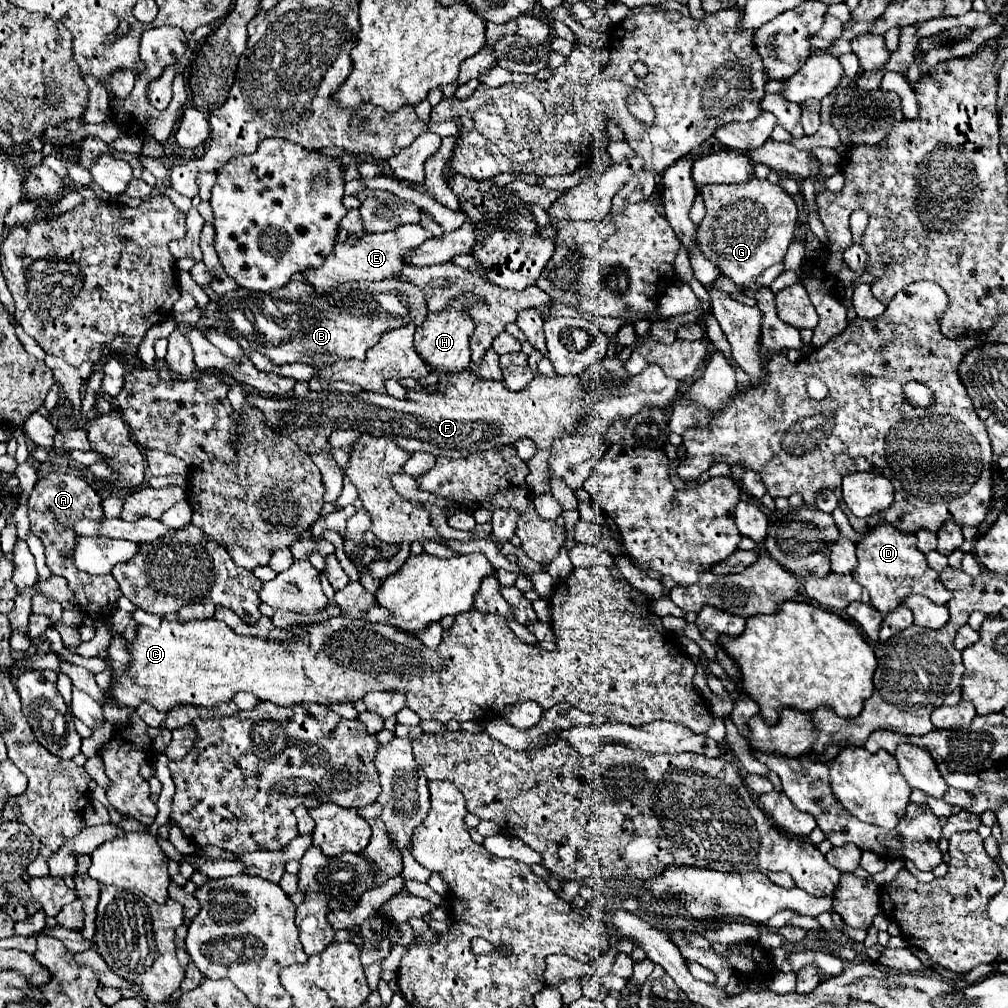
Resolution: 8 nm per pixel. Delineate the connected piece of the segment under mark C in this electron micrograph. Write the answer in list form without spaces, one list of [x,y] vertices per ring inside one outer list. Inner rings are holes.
[[[607,567],[573,569],[571,575],[555,585],[553,595],[549,597],[551,621],[543,621],[553,627],[555,651],[525,645],[507,627],[503,617],[477,613],[477,609],[459,613],[453,627],[443,633],[443,641],[437,649],[427,649],[417,637],[405,635],[393,625],[351,617],[333,617],[319,625],[307,625],[307,635],[283,643],[241,637],[217,619],[177,621],[163,617],[159,629],[147,625],[137,627],[137,637],[131,643],[127,641],[131,655],[129,667],[121,673],[111,669],[111,683],[103,695],[107,701],[121,707],[135,709],[139,703],[147,701],[157,711],[167,713],[181,703],[211,709],[217,703],[229,701],[239,691],[253,693],[261,701],[271,701],[283,707],[305,701],[321,705],[355,703],[369,691],[401,691],[407,697],[407,707],[421,719],[435,719],[441,723],[451,719],[459,723],[489,721],[491,717],[499,717],[507,705],[535,701],[543,709],[557,703],[569,703],[585,713],[603,715],[609,721],[623,721],[629,725],[645,725],[657,719],[673,721],[693,729],[693,733],[707,735],[713,717],[691,683],[695,675],[693,661],[679,649],[675,635],[663,627],[661,617],[657,617],[649,605],[633,603],[633,591],[635,587],[627,579],[611,573]],[[573,581],[593,583],[577,589]]]

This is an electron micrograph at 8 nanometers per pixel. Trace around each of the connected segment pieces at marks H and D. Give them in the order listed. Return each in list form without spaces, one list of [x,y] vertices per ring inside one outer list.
[[[451,301],[447,311],[441,313],[429,313],[425,323],[415,331],[415,349],[427,361],[431,371],[437,373],[459,373],[465,371],[471,363],[471,349],[469,349],[469,337],[475,331],[475,323],[471,317],[463,311],[461,301]]]
[[[887,523],[869,529],[857,543],[857,561],[859,565],[853,571],[853,579],[869,591],[871,605],[881,613],[891,613],[913,593],[925,595],[937,605],[947,605],[953,597],[953,593],[941,585],[939,575],[929,567],[925,555],[917,549],[917,537],[913,533],[901,533]]]

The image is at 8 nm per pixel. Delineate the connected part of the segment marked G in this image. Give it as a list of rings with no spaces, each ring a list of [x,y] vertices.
[[[753,177],[745,185],[703,185],[701,197],[705,199],[707,215],[697,229],[697,243],[701,245],[701,253],[705,253],[709,261],[715,261],[717,269],[721,269],[721,275],[729,277],[737,287],[745,289],[767,267],[783,261],[787,247],[795,237],[795,225],[797,225],[797,205],[793,197],[789,197],[789,193],[777,189],[777,185],[769,183],[767,179]]]

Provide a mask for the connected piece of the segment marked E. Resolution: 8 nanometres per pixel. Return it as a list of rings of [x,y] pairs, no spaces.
[[[403,225],[385,233],[365,233],[361,239],[357,235],[349,237],[345,243],[337,243],[333,253],[325,259],[325,263],[317,269],[305,269],[305,283],[313,287],[317,295],[325,293],[329,287],[345,281],[381,281],[397,275],[403,269],[403,255],[407,255],[413,247],[427,241],[431,233],[421,225]]]

